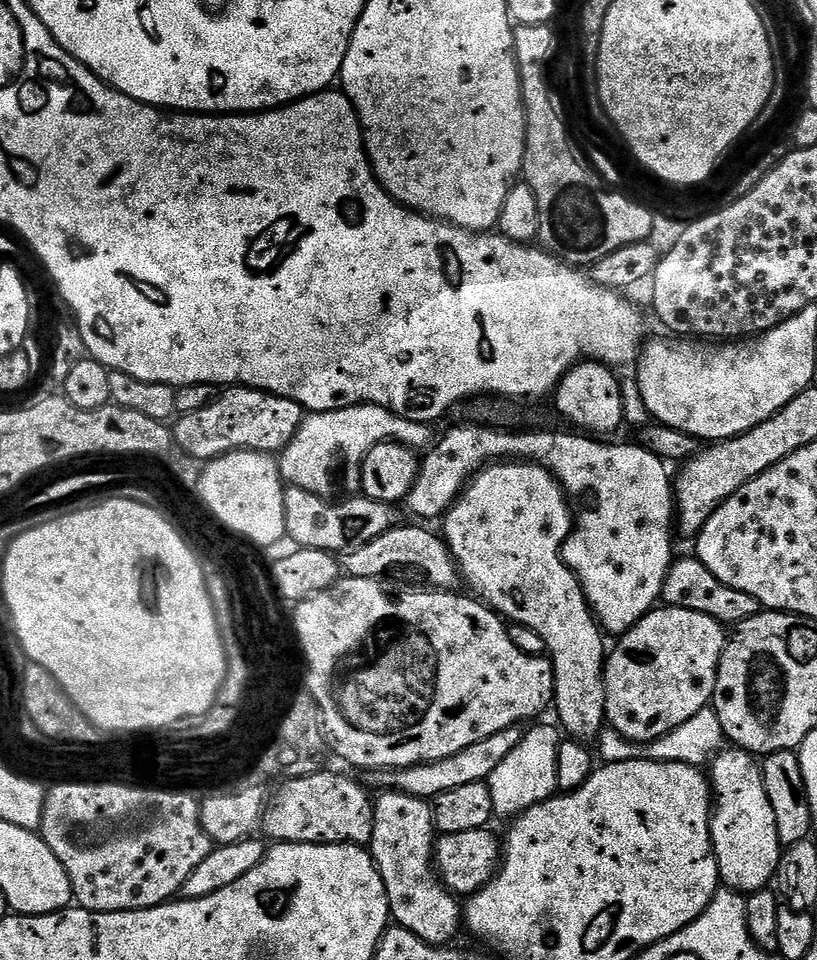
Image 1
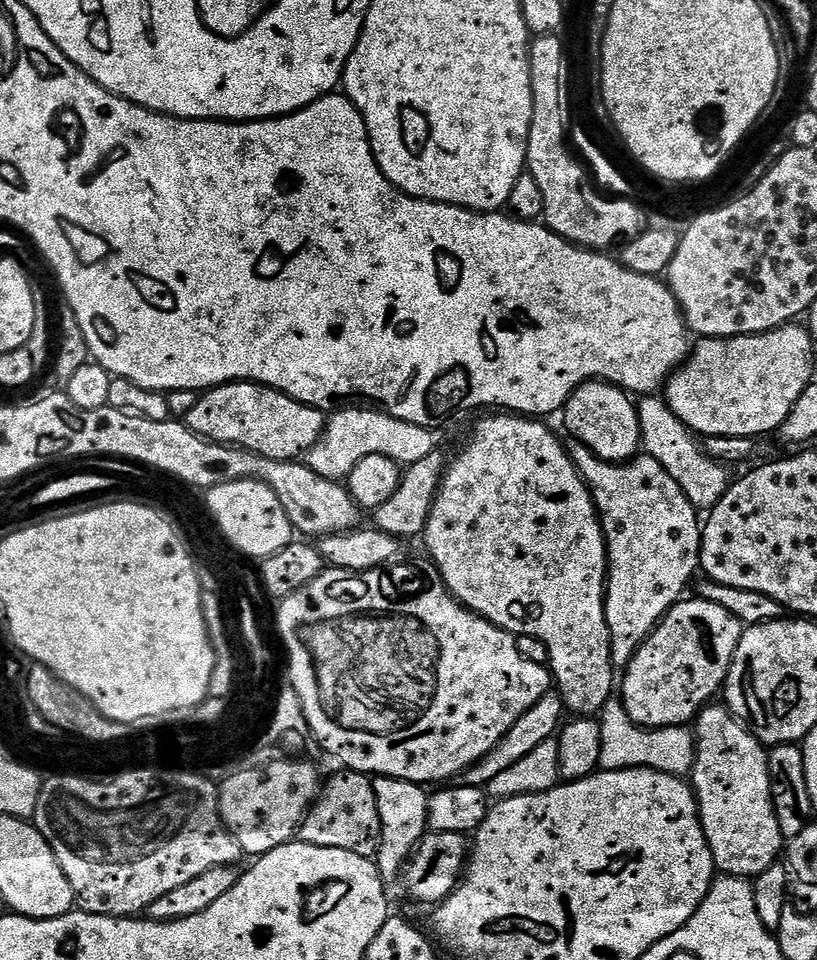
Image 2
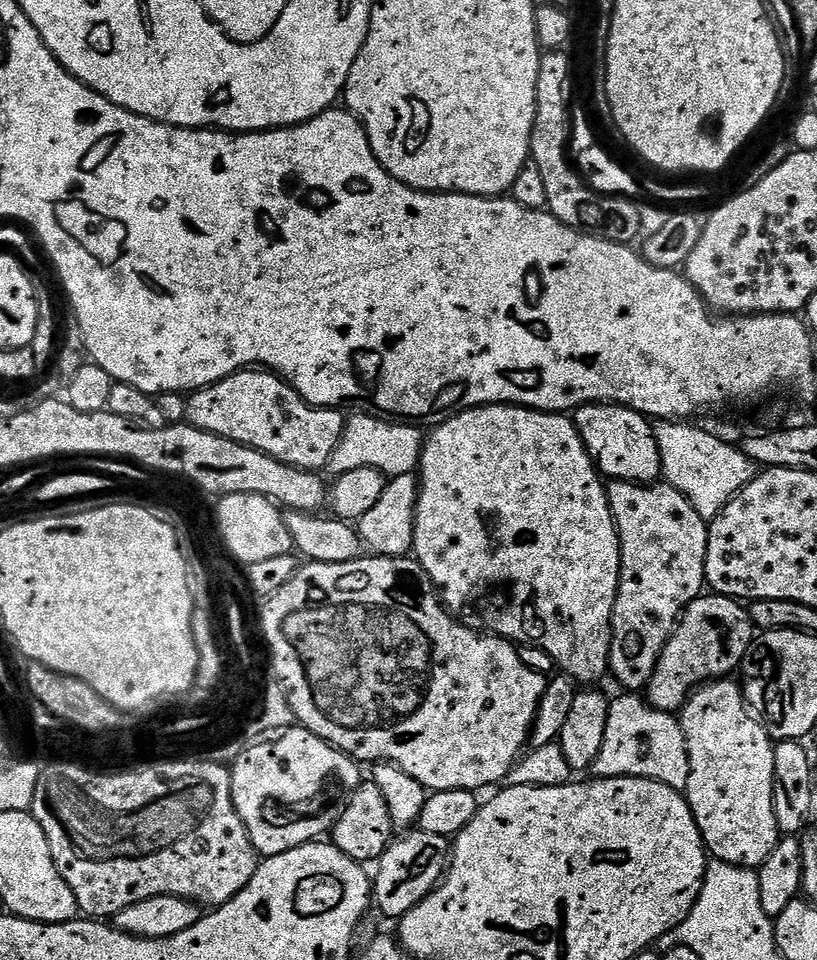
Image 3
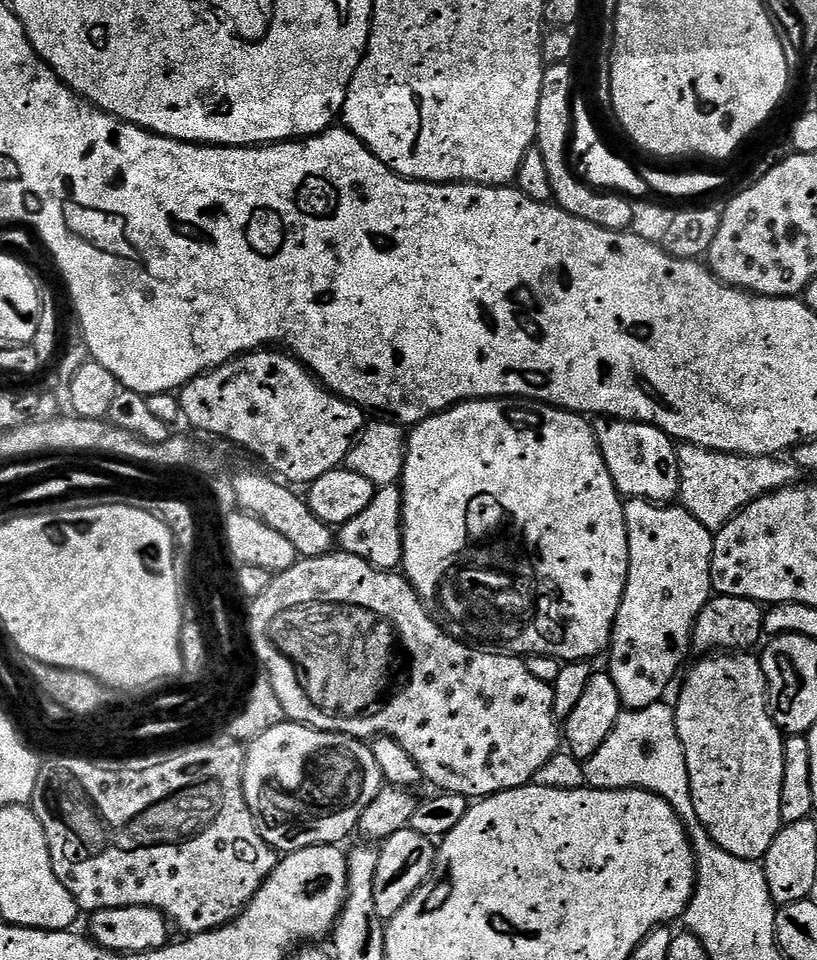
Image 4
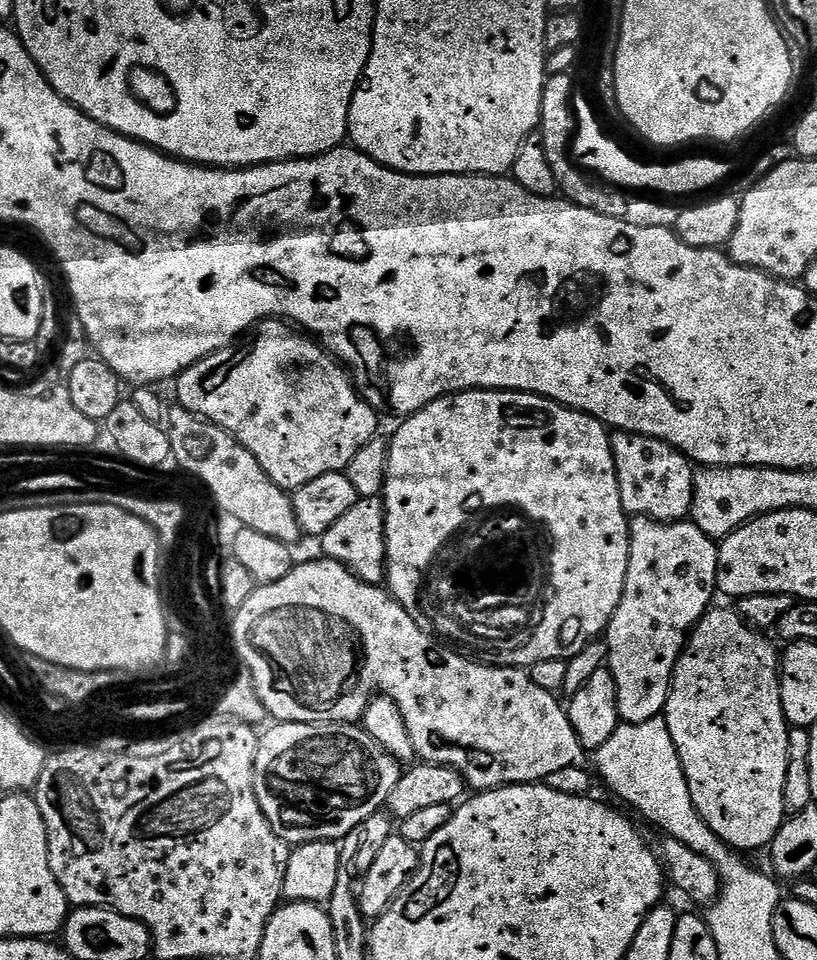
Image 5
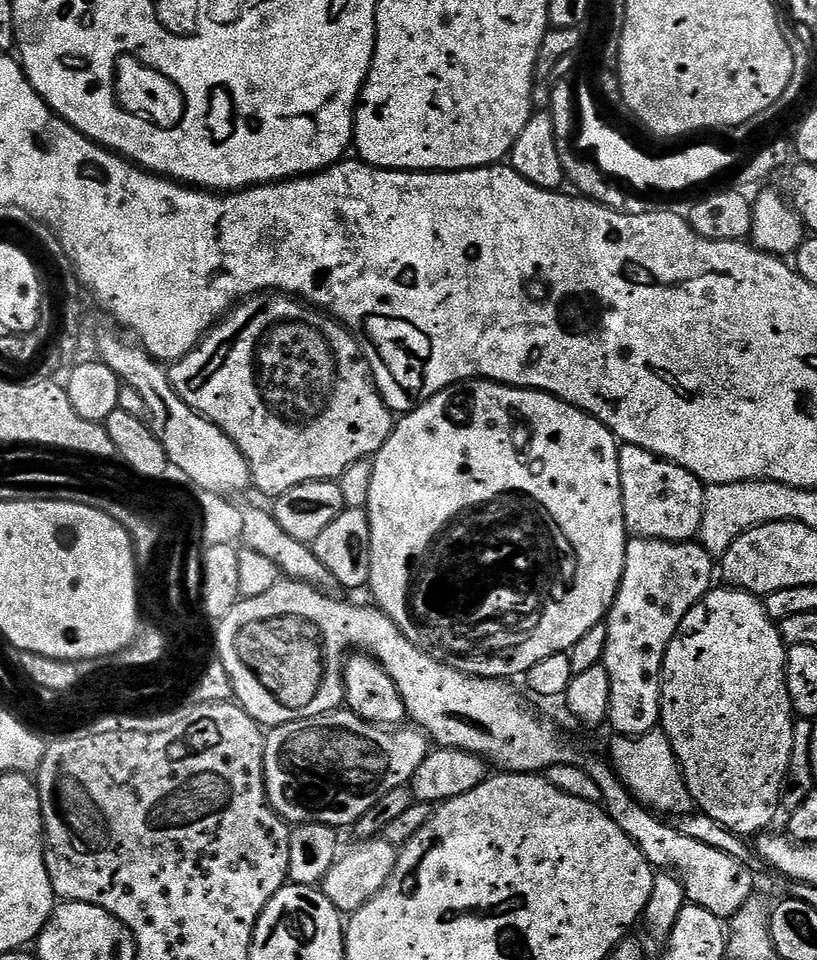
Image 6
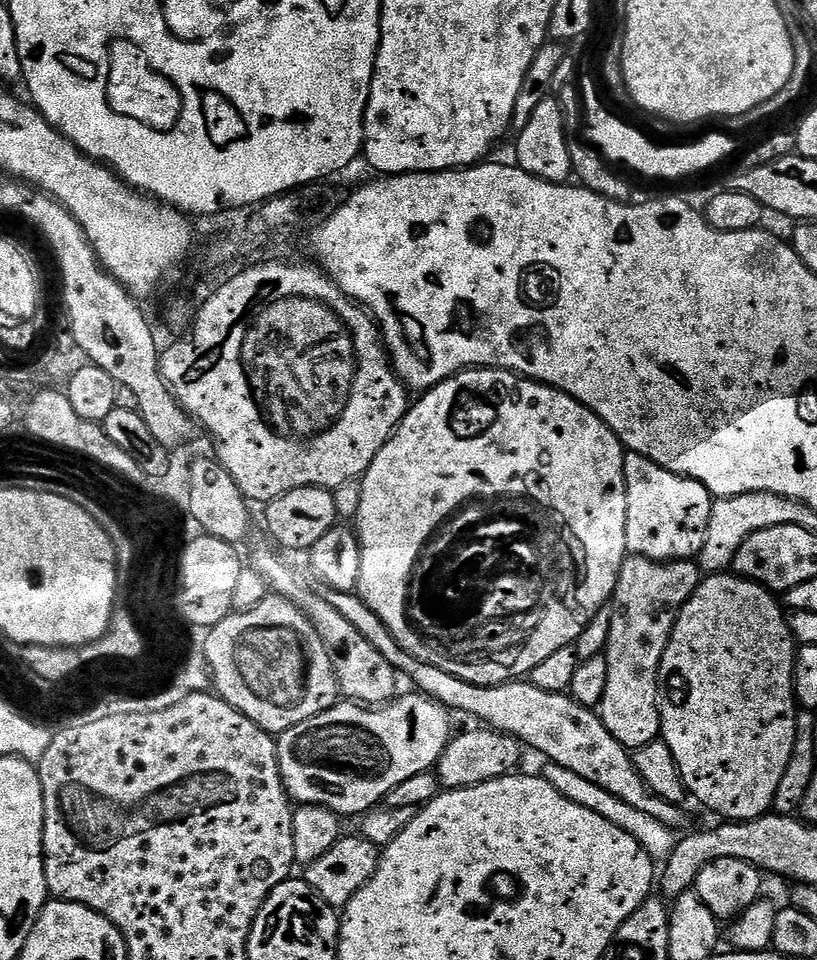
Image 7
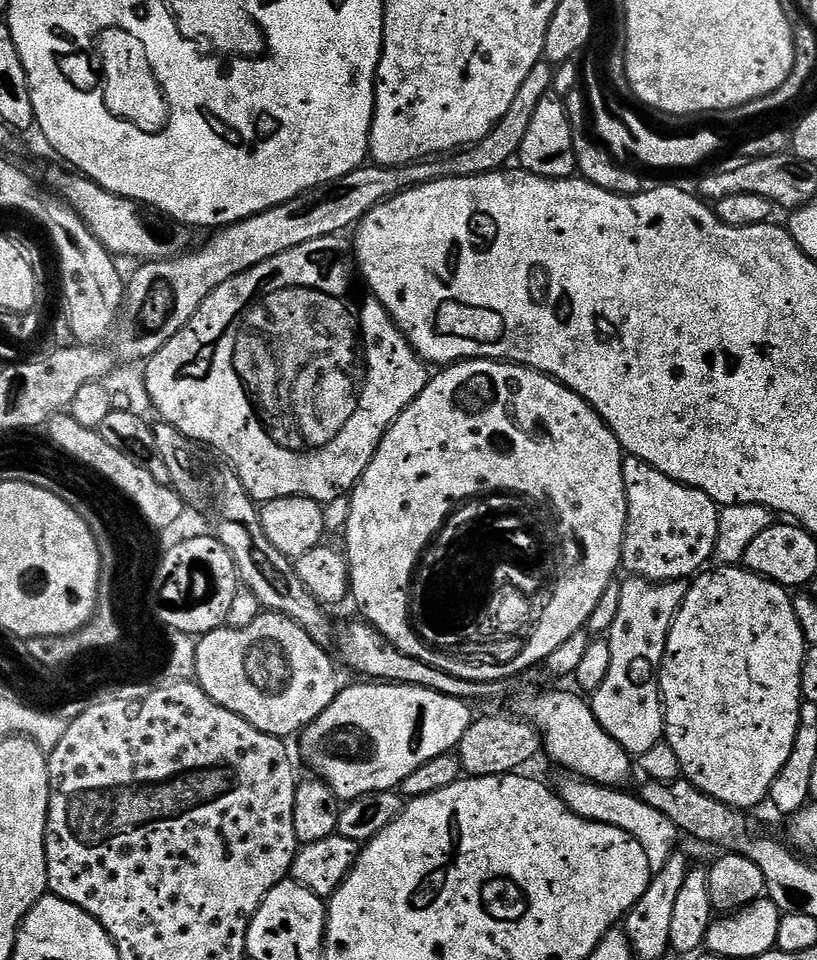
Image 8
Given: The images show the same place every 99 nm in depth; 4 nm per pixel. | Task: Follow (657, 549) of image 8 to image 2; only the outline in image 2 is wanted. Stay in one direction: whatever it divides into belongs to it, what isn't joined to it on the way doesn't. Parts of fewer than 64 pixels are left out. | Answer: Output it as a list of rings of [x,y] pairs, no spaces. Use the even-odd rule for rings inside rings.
[[[590,380],[574,390],[562,409],[564,428],[575,443],[585,444],[599,460],[627,462],[641,451],[640,419],[633,397],[622,388]]]

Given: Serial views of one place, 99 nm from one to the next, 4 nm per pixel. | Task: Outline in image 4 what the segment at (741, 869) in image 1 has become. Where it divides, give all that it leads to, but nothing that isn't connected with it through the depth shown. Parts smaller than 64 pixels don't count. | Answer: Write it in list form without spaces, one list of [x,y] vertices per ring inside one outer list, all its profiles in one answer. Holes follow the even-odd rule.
[[[740,650],[735,654],[708,654],[693,666],[680,688],[680,697],[674,700],[676,709],[676,725],[678,726],[678,738],[682,738],[682,746],[686,750],[686,766],[690,774],[690,794],[694,798],[694,810],[706,826],[710,838],[726,854],[734,854],[734,858],[743,860],[763,861],[766,850],[770,850],[770,842],[780,833],[782,827],[782,766],[784,765],[785,733],[774,722],[772,713],[768,710],[768,683],[764,677],[764,671],[760,665],[759,655],[749,654]]]

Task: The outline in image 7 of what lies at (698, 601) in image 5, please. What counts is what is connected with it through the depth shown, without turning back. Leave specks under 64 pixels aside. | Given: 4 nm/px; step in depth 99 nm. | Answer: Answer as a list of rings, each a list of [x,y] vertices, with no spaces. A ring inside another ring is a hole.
[[[629,555],[618,574],[616,592],[612,595],[612,621],[606,655],[608,657],[608,681],[606,694],[598,705],[600,721],[618,738],[618,742],[629,750],[646,746],[660,736],[660,706],[658,703],[658,681],[662,654],[670,642],[672,627],[676,625],[676,613],[694,594],[702,573],[699,563],[692,560],[651,560]]]

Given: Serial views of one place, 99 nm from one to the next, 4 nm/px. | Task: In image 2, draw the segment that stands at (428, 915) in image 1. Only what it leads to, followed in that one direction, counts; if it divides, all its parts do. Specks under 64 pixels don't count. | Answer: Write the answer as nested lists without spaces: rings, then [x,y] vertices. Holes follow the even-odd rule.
[[[389,776],[373,779],[374,799],[378,802],[378,818],[382,818],[382,838],[375,854],[376,867],[385,877],[399,873],[407,865],[416,845],[424,839],[428,827],[429,793],[421,785]]]

